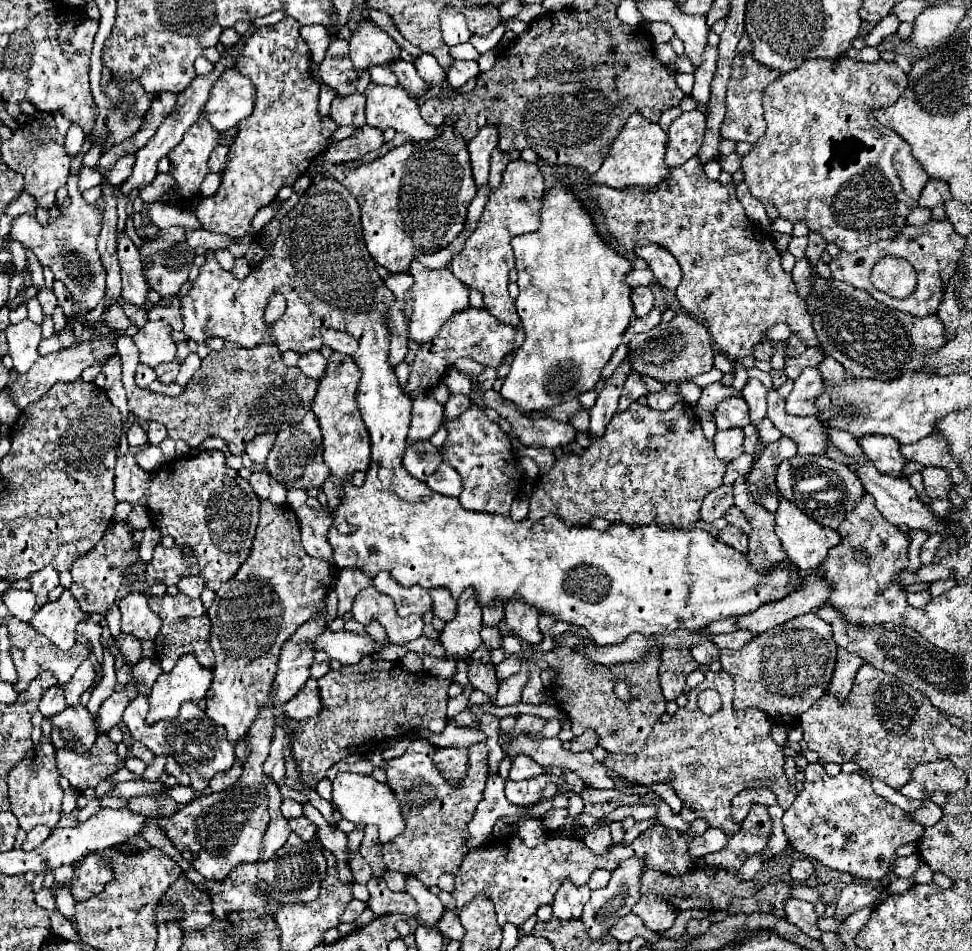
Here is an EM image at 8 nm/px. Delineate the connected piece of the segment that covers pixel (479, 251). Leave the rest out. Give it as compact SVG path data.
M523 159L511 161L507 165L507 169L503 171L501 187L489 195L477 229L469 235L461 255L457 255L457 259L453 259L453 263L451 263L451 271L457 279L461 279L465 285L475 287L483 293L483 301L485 301L483 307L497 321L515 327L515 347L519 347L523 343L523 327L521 327L519 315L515 311L513 299L507 293L507 285L509 285L507 275L515 267L515 257L513 257L513 249L509 243L517 235L539 229L539 223L541 223L539 211L543 205L543 197L545 197L543 175L537 169L537 165L525 163Z

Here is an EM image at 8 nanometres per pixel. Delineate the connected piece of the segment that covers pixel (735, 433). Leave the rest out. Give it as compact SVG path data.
M725 429L725 431L717 431L713 437L715 443L715 451L719 459L737 459L743 453L743 429Z

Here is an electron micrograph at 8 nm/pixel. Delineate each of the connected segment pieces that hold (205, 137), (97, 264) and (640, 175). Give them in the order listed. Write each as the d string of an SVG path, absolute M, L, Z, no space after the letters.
M201 113L197 123L193 123L193 127L185 133L183 141L169 151L169 175L175 183L173 193L177 193L181 201L199 197L201 183L209 173L209 155L217 145L219 131L213 131L205 113Z
M79 171L73 173L67 179L67 191L69 191L69 207L63 215L59 215L49 225L39 225L39 221L31 215L21 215L15 219L9 237L13 241L23 243L23 247L31 247L37 259L43 265L49 265L49 269L55 273L55 279L63 281L65 287L71 291L73 301L83 311L91 311L99 305L103 293L105 293L105 267L99 259L97 249L98 236L102 225L102 213L97 205L87 203L81 197L81 191L77 189Z
M633 113L621 133L617 135L617 141L613 141L603 165L597 173L591 175L595 185L607 185L607 187L655 187L661 179L669 175L669 167L663 163L665 153L665 131L657 125L647 121L641 113Z

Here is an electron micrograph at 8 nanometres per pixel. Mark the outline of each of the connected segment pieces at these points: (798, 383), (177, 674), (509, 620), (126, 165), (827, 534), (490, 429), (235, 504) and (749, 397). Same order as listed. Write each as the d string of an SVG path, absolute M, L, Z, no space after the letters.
M807 367L797 379L795 379L795 387L787 397L787 411L791 415L815 415L817 407L815 407L815 397L823 391L823 379L819 369Z
M193 655L181 657L173 671L161 673L153 683L147 723L153 725L155 721L173 721L179 715L179 705L183 701L197 703L207 695L211 679L211 671L201 667Z
M513 599L511 603L505 605L503 623L507 631L511 631L517 639L525 641L531 647L543 641L543 633L537 627L537 619L539 619L539 613L533 607L525 605L523 601Z
M123 155L121 159L117 159L117 163L105 171L105 179L109 181L109 185L121 185L131 175L133 163L135 163L133 155Z
M779 499L779 509L775 513L775 533L779 535L783 549L787 551L789 559L799 567L799 571L803 575L815 571L827 557L827 551L835 545L839 545L841 535L835 529L823 527L819 523L815 523L813 519L809 519L801 509L793 507L793 503L789 503L787 499Z
M471 405L459 419L443 421L447 425L447 441L443 457L453 469L459 471L463 479L463 491L459 495L459 503L469 511L485 511L485 513L501 513L507 515L511 501L523 489L525 477L517 469L517 461L511 449L509 435L491 421L479 405Z
M217 449L175 457L155 473L141 469L133 453L119 455L115 463L115 499L131 507L143 505L151 525L159 527L161 537L171 535L175 545L185 543L195 551L195 557L187 561L181 557L179 547L167 549L161 543L155 547L153 559L147 563L147 579L153 583L163 581L165 585L175 585L187 575L201 575L207 587L217 591L243 565L259 521L259 497L249 483L225 463L225 455Z
M749 379L741 393L751 411L751 423L757 427L759 421L767 415L767 389L761 385L761 381Z

